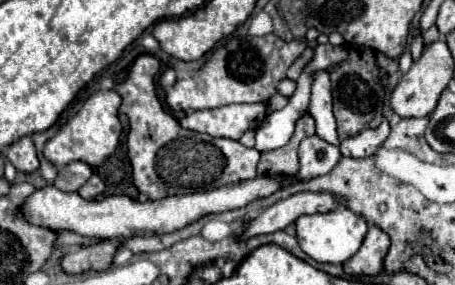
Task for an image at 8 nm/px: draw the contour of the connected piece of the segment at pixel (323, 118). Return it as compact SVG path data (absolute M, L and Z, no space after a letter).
M319 70L313 74L311 84L311 100L309 100L309 114L315 120L317 136L327 140L329 144L339 146L337 138L337 126L333 118L333 100L331 100L331 82L329 74L325 70Z

